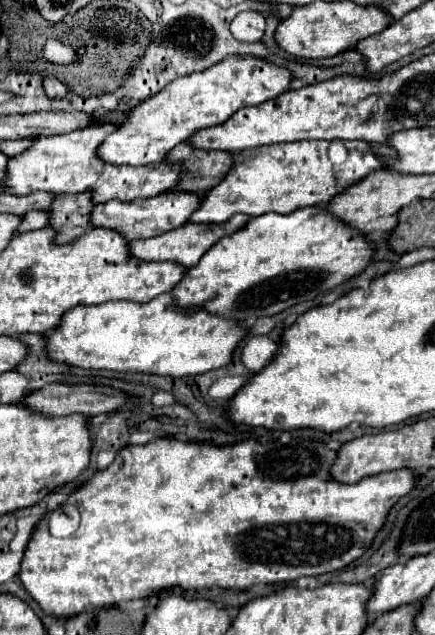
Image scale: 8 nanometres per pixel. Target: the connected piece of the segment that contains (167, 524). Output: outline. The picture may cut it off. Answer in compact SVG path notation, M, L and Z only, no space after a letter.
M167 437L167 439L151 439L145 445L129 445L117 453L115 461L107 469L99 471L89 483L85 483L79 491L69 495L67 501L77 505L81 513L81 525L73 535L65 539L57 539L49 533L49 523L45 517L37 523L21 561L19 579L27 589L27 593L41 605L41 609L47 615L75 617L81 611L85 611L89 605L113 607L113 605L119 605L121 601L151 597L161 589L169 589L169 587L181 587L181 589L223 587L223 589L241 591L241 589L253 587L255 583L281 583L281 581L295 581L303 575L321 575L321 573L339 571L349 563L353 563L355 559L359 559L373 545L377 533L385 525L389 511L397 505L397 501L403 495L409 495L415 489L417 475L411 469L403 467L399 471L387 471L387 473L363 477L361 481L349 485L349 483L335 481L331 477L331 465L335 463L335 457L337 457L337 449L331 449L325 445L325 441L317 441L317 439L293 439L287 445L279 441L261 445L255 439L245 439L233 445L213 445L213 443L191 443L191 441L179 441L175 437Z

